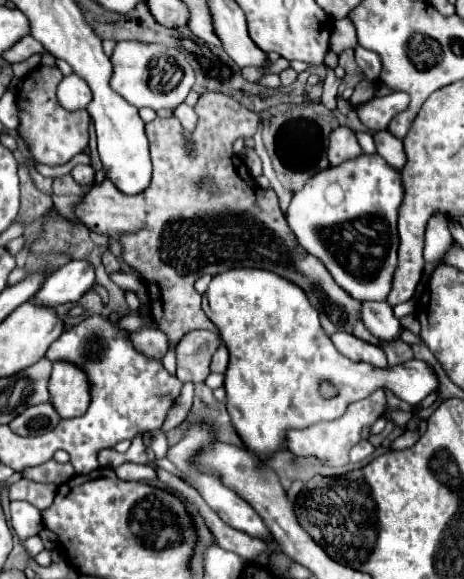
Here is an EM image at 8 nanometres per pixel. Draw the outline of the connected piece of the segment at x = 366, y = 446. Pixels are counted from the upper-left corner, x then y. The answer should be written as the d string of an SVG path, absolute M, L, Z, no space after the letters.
M361 440L357 445L353 446L349 458L351 462L359 462L370 455L375 451L375 447L368 440Z

